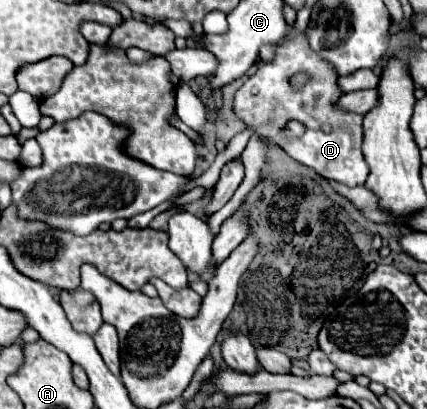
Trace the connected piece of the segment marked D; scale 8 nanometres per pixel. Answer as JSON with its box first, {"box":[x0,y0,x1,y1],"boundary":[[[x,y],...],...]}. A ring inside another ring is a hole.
{"box":[233,32,369,186],"boundary":[[[301,32],[291,42],[277,42],[275,58],[271,62],[261,62],[259,70],[235,94],[233,106],[245,124],[253,126],[255,132],[269,138],[269,142],[281,146],[297,162],[307,164],[333,182],[361,186],[369,176],[369,168],[361,152],[363,116],[345,110],[333,110],[331,106],[339,96],[341,92],[337,88],[337,74],[333,74],[333,66],[323,58],[317,58],[317,54],[309,48],[309,40]],[[295,72],[307,72],[311,76],[301,90],[293,90],[289,86],[289,76]],[[289,120],[299,120],[307,126],[301,138],[285,140],[279,134]]]}

